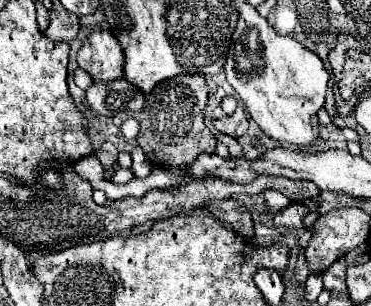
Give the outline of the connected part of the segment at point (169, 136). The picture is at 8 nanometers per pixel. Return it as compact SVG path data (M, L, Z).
M193 74L193 76L177 76L177 78L169 78L161 84L157 84L153 88L153 92L147 96L147 104L145 110L131 114L131 118L135 118L139 122L139 134L137 134L137 144L143 148L147 160L153 166L159 168L177 168L183 164L193 162L201 152L215 152L215 136L209 132L209 128L205 126L205 106L209 102L209 86L205 82L203 76Z

